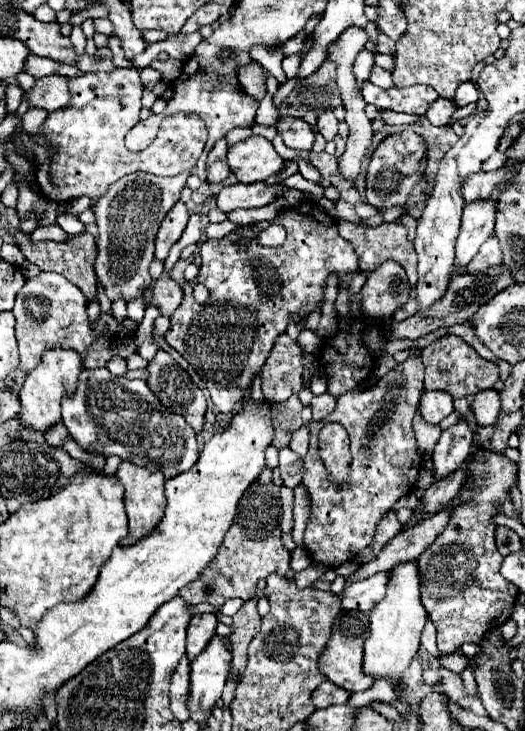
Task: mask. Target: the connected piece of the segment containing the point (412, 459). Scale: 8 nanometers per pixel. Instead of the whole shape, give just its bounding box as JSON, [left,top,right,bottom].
[303,358,423,568]

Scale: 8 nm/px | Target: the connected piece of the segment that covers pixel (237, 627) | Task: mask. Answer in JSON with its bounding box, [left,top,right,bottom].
[231,594,261,676]

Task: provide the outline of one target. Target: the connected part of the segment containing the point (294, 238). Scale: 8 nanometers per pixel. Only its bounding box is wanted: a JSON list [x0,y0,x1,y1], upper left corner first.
[165,202,359,412]

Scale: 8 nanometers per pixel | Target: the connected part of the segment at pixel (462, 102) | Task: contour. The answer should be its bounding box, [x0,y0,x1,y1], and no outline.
[453,82,479,108]

